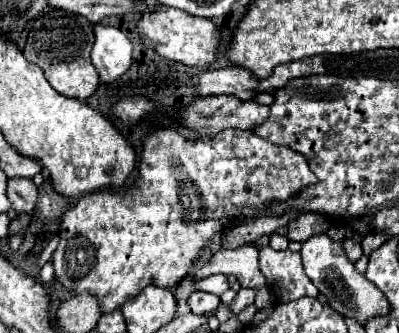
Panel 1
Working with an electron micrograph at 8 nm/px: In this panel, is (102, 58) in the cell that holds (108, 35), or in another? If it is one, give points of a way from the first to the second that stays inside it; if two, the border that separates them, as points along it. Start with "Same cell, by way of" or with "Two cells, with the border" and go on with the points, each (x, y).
Same cell, by way of (113, 59)

